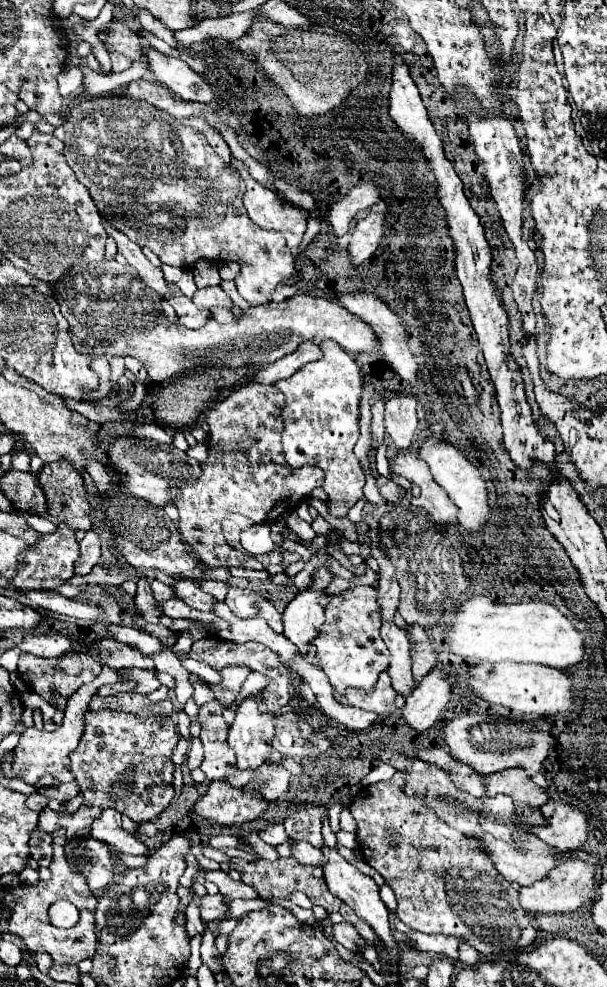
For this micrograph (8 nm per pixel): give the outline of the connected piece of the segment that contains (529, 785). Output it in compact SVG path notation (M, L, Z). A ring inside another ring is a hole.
M503 769L485 777L487 793L507 793L513 797L517 807L517 817L533 825L547 825L547 819L539 811L543 803L549 801L545 789L535 785L525 769ZM525 813L525 815L523 815Z

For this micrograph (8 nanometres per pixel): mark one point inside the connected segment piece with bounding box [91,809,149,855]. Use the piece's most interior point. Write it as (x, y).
(107, 828)

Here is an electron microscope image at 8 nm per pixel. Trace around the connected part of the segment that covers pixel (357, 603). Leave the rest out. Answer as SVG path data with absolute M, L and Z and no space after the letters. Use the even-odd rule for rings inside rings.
M353 587L337 597L323 597L325 607L325 623L321 625L319 635L313 639L313 645L317 647L317 659L321 669L327 677L331 687L337 693L345 693L347 687L361 689L365 693L373 693L379 673L383 673L389 667L389 649L381 639L379 627L379 605L375 601L375 589L373 587Z

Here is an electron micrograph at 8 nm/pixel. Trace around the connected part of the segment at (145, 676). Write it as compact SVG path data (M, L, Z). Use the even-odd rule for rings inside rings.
M127 669L127 677L137 681L135 693L147 695L147 693L155 691L157 687L161 687L161 683L155 679L155 675L153 675L151 671L143 671L143 669Z

